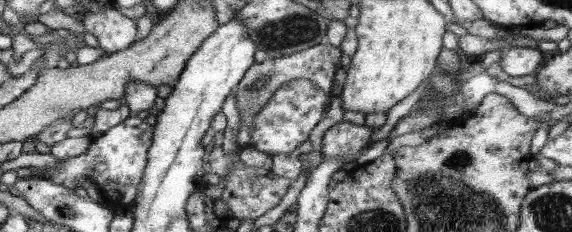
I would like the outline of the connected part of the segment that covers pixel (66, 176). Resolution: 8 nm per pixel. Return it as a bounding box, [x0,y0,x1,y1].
[17,115,155,204]

